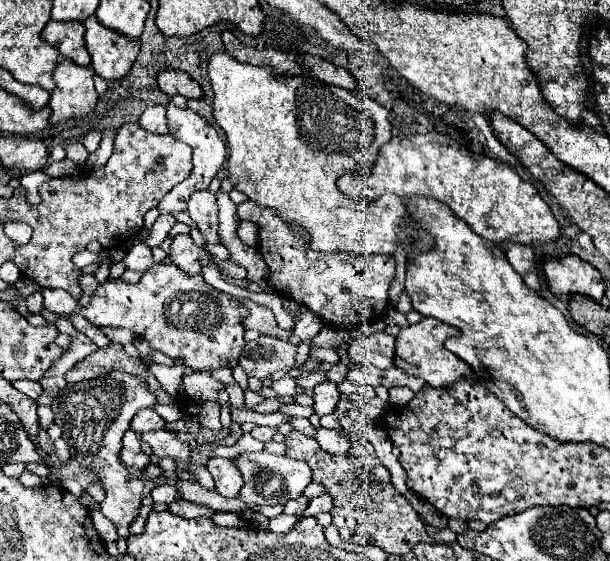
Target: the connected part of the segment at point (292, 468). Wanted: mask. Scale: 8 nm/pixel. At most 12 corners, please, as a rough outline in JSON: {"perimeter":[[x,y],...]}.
{"perimeter":[[266,450],[232,458],[246,504],[284,504],[310,484],[302,460]]}

